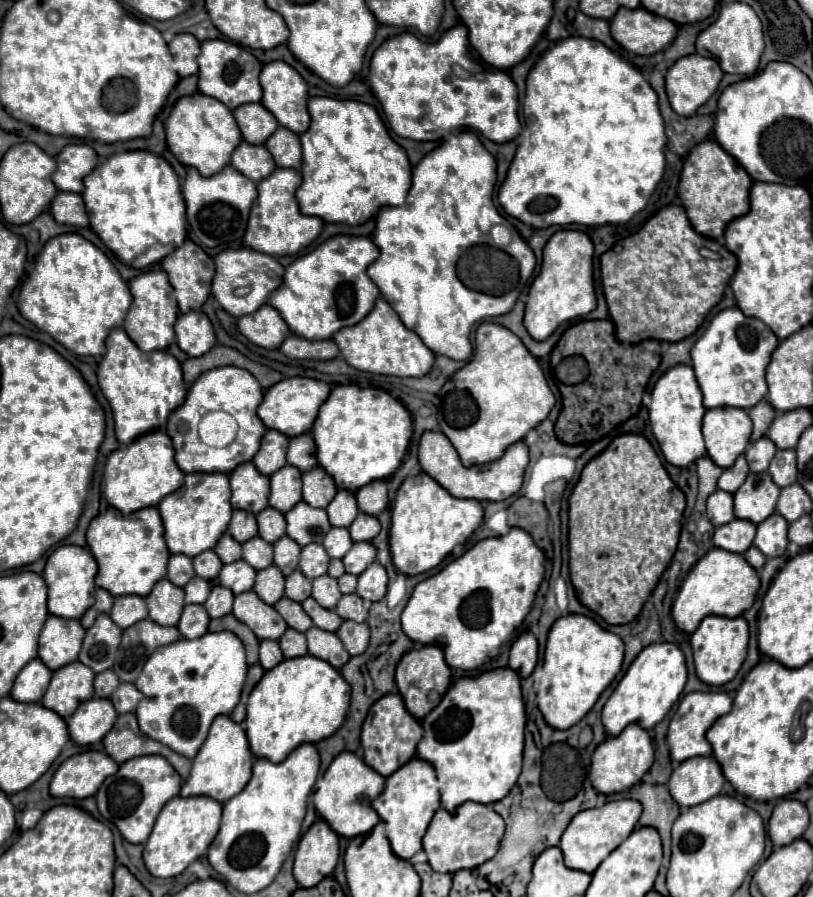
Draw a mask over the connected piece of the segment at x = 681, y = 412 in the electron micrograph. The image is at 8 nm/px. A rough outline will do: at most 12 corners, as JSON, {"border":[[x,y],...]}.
{"border":[[693,368],[665,372],[651,392],[651,430],[665,460],[707,456]]}

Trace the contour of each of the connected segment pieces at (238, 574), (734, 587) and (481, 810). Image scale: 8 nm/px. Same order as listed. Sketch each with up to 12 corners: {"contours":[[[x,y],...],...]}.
{"contours":[[[245,560],[225,564],[217,582],[233,594],[249,592],[257,572]],[[711,548],[673,604],[679,630],[749,610],[759,576],[741,554]],[[489,804],[441,808],[423,850],[435,872],[477,868],[499,850]]]}

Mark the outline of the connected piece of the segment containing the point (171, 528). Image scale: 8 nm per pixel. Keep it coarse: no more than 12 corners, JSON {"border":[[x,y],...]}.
{"border":[[221,472],[185,474],[157,510],[169,552],[195,558],[227,532]]}

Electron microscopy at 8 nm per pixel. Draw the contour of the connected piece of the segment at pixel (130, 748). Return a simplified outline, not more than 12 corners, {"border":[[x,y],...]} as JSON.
{"border":[[121,714],[103,740],[105,752],[123,764],[159,754],[189,778],[191,760],[149,740],[135,714]]}

